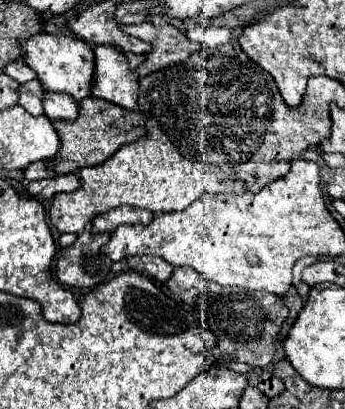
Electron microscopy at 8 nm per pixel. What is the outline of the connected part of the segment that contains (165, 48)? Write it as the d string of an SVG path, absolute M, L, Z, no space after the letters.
M144 22L144 24L138 24L138 26L120 26L120 28L126 34L136 36L136 38L152 44L152 50L148 54L144 54L146 56L144 64L140 64L136 68L136 74L140 78L146 76L146 74L150 74L150 72L156 72L160 68L166 68L166 66L184 62L194 52L202 50L200 44L190 42L184 36L184 32L180 32L172 24L164 24L160 28L154 28L150 22Z

